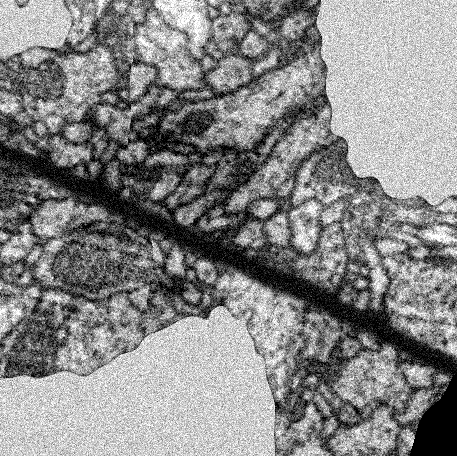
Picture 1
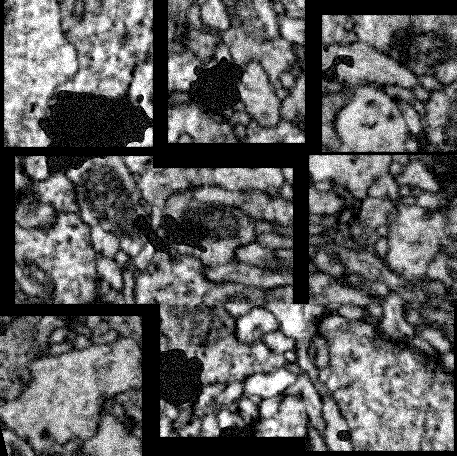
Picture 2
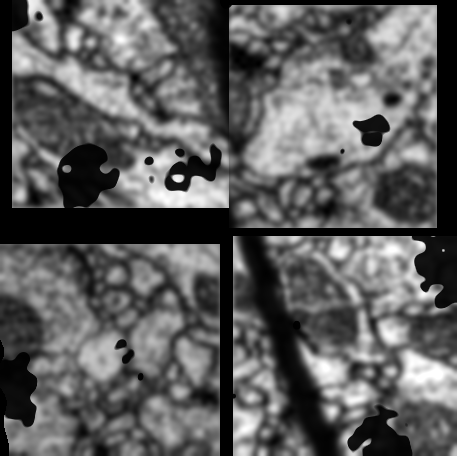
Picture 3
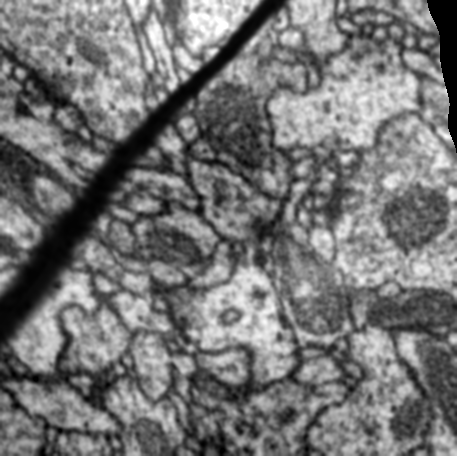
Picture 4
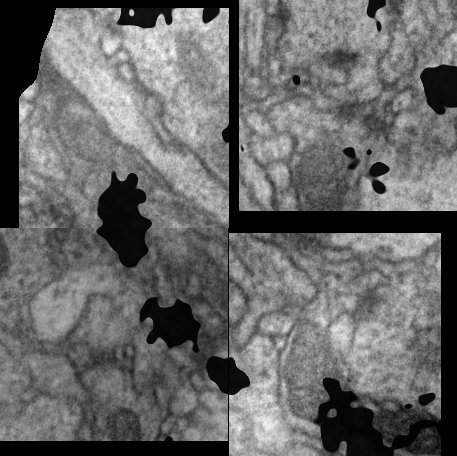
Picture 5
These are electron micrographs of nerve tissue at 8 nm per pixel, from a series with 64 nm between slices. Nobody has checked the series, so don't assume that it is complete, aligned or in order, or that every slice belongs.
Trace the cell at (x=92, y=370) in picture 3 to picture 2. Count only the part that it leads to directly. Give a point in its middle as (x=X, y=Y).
(x=371, y=130)

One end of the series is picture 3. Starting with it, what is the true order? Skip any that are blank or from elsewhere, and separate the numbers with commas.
3, 1, 5, 4, 2

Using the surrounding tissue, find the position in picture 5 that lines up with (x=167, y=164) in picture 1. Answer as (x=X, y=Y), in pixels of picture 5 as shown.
(x=219, y=291)

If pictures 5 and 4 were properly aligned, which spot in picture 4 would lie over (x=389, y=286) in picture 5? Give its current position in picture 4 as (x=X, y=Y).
(x=351, y=175)

